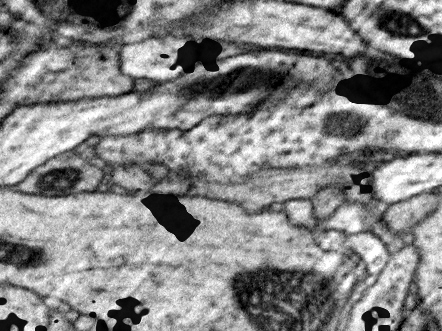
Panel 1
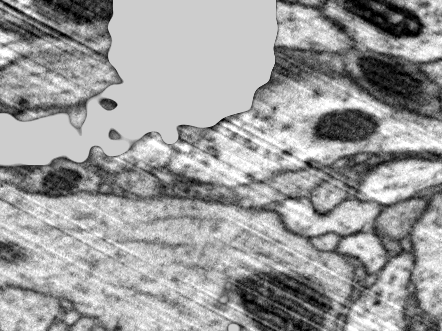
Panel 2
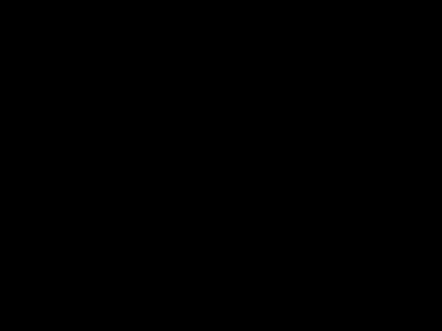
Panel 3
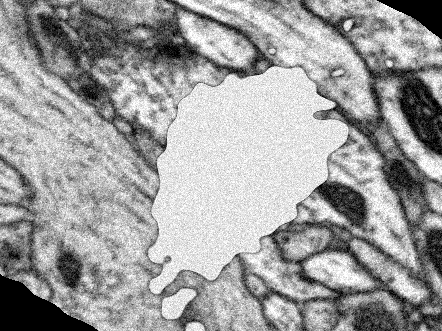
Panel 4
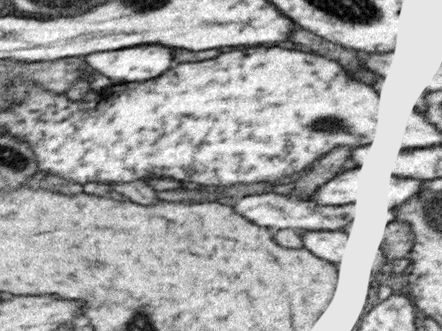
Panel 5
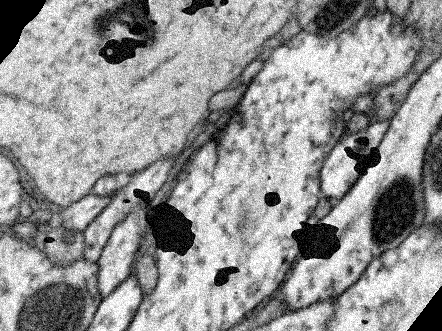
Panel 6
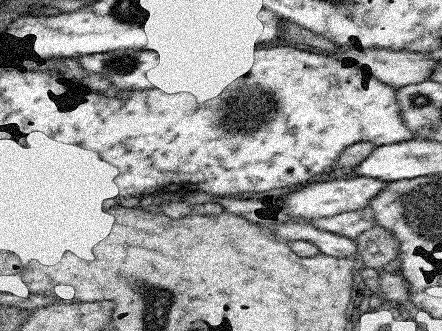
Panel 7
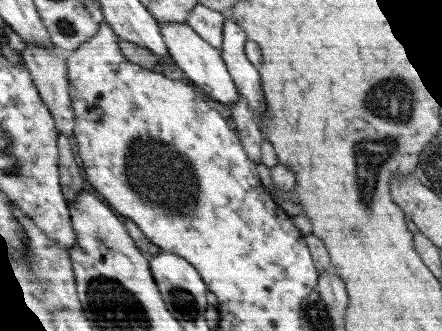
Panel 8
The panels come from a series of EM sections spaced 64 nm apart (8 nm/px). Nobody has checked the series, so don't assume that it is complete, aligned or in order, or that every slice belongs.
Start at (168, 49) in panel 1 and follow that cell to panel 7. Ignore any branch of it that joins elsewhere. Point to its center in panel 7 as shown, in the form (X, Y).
(130, 70)

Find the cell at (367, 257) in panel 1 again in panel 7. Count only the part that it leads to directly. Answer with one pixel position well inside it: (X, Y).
(331, 245)

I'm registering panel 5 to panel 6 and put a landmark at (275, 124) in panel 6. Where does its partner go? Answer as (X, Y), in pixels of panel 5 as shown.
(135, 143)

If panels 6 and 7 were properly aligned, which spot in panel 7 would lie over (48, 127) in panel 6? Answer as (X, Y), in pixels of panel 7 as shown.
(295, 326)

